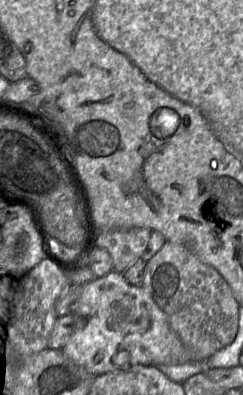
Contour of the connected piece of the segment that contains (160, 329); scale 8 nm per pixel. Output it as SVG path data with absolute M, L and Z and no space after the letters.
M116 271L81 286L74 315L76 328L62 351L95 376L137 365L164 366L191 361L187 349L171 329L166 314L150 293L142 286L129 284Z

